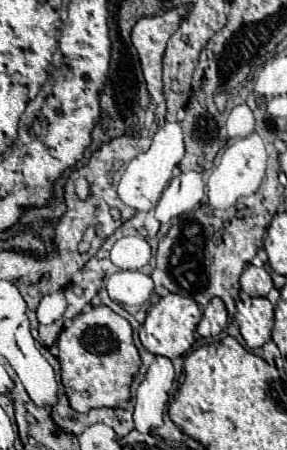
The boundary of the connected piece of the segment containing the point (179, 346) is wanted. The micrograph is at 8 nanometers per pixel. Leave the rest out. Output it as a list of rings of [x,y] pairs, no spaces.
[[[169,294],[165,298],[159,298],[159,302],[151,306],[151,310],[147,312],[147,320],[143,322],[143,330],[147,336],[145,348],[155,356],[165,356],[171,360],[183,356],[195,340],[195,328],[201,316],[203,312],[199,310],[197,302],[193,302],[193,298],[185,298],[179,294]]]

